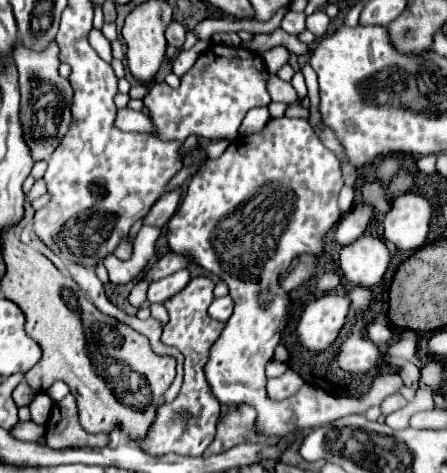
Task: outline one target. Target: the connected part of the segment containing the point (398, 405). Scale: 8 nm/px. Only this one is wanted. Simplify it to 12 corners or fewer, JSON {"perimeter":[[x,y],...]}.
{"perimeter":[[400,393],[382,401],[382,413],[402,409],[408,401]]}

